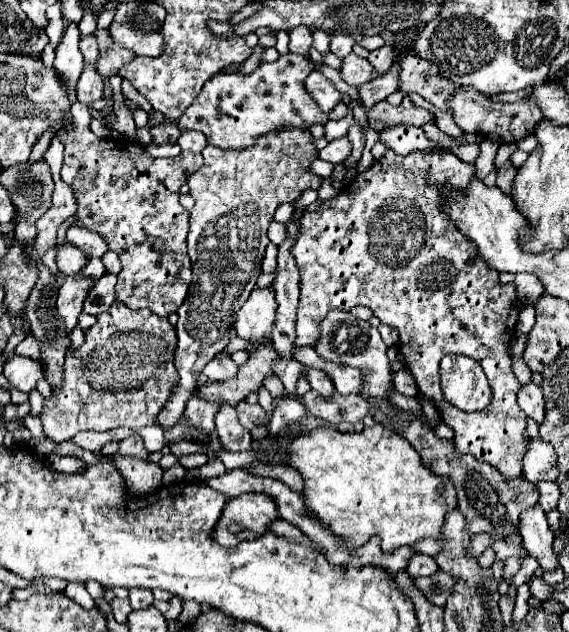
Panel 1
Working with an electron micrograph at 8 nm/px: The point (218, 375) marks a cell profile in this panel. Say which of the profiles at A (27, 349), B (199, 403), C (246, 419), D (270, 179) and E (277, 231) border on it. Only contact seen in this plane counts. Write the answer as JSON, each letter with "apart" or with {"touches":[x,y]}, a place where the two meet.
{"A":"apart","B":"apart","C":"apart","D":{"touches":[210,360]},"E":"apart"}

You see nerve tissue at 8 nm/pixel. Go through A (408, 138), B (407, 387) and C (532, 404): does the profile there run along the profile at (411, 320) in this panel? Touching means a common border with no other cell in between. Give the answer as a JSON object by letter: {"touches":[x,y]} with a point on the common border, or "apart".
{"A":{"touches":[411,151]},"B":{"touches":[413,378]},"C":{"touches":[519,405]}}

